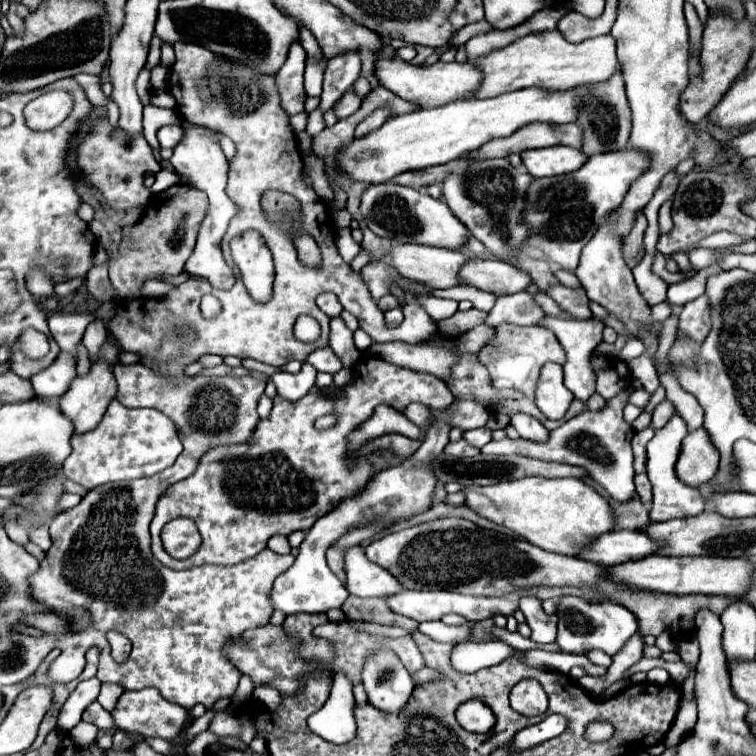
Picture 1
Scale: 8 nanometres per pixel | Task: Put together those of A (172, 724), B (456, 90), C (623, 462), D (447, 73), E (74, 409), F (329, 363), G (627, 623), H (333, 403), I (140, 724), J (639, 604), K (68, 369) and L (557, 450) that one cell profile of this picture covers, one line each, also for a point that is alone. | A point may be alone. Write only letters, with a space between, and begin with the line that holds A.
A I
B D
C L
E
F
G
H
J
K

